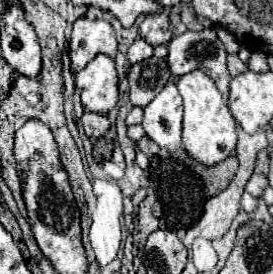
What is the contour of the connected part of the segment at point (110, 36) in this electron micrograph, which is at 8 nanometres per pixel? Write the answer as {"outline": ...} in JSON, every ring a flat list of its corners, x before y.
{"outline":[[79,17,73,23,73,33,69,39,71,69,81,71,95,55,105,53,111,59,117,55,117,39,109,21]]}

